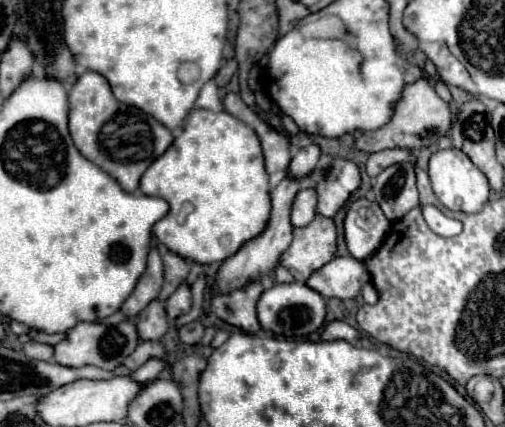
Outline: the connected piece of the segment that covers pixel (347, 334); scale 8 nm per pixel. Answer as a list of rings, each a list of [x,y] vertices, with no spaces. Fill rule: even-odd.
[[[332,321],[332,323],[328,323],[324,327],[324,331],[322,331],[322,339],[324,341],[344,339],[344,341],[348,341],[352,345],[360,345],[360,333],[354,327],[350,327],[348,323],[344,323],[344,321]]]

